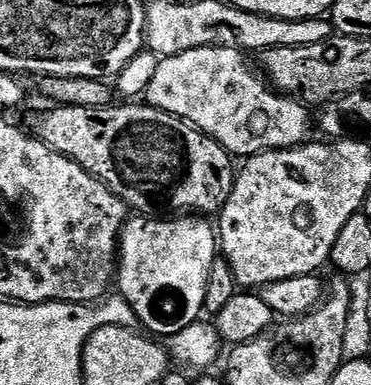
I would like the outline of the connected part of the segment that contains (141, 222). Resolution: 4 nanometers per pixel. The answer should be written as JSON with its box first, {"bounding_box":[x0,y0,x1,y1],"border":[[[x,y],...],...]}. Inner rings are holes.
{"bounding_box":[116,215,220,339],"border":[[[134,215],[122,226],[116,289],[133,307],[141,328],[155,338],[168,339],[203,316],[208,271],[212,271],[212,263],[220,253],[215,226],[206,221],[209,220],[198,215],[178,215],[173,219]],[[161,293],[175,293],[178,298],[175,301],[154,301]]]}

